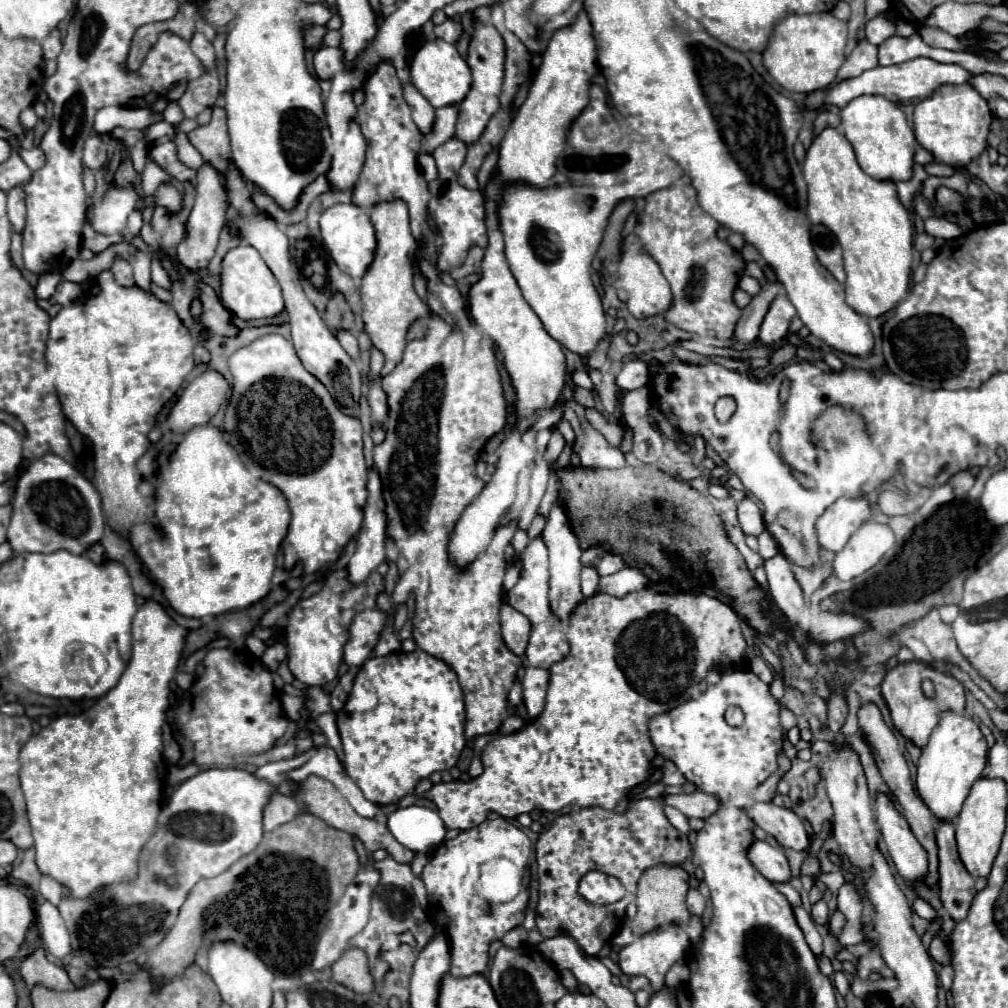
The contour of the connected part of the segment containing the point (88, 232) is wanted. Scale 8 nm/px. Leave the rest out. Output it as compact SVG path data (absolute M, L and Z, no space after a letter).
M86 219L84 221L84 229L82 229L82 245L86 247L86 249L90 249L92 253L102 253L104 249L108 249L110 245L115 243L123 242L124 239L121 235L100 235L100 233L96 233L94 229L92 229L92 225L90 225L90 221Z

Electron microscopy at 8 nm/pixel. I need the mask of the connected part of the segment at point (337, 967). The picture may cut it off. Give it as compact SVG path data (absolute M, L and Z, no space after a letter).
M348 949L334 965L332 965L332 979L354 993L372 993L374 979L368 971L368 959L362 949Z

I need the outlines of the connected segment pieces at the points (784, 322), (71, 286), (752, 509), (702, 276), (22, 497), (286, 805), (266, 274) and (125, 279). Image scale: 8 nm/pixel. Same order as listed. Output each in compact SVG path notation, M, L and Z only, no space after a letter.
M780 295L772 301L766 317L764 317L764 323L760 327L760 335L758 335L758 341L760 343L776 343L780 341L782 337L786 337L788 333L788 327L790 327L790 321L792 317L796 315L796 309L794 305L788 301L786 295Z
M60 281L60 285L56 287L56 293L52 295L52 301L60 303L60 305L70 305L72 301L76 301L82 295L82 287L78 283L70 283L70 281Z
M744 497L738 503L738 519L742 525L742 531L746 535L760 535L766 527L764 527L764 519L762 519L762 511L758 507L758 503L750 497Z
M672 185L672 187L668 187L668 189L660 189L660 191L650 193L650 195L646 197L646 207L638 213L638 223L636 223L636 227L634 227L634 235L640 237L644 249L646 249L648 255L660 265L660 271L664 273L664 277L668 279L668 283L670 283L670 287L672 287L674 303L672 303L672 307L664 313L664 315L666 315L666 321L672 323L672 325L676 325L676 327L680 327L680 329L684 329L684 331L692 331L692 333L698 333L698 335L710 335L710 337L718 337L718 339L730 339L730 337L734 335L734 327L736 327L736 323L738 323L738 319L740 319L740 313L742 313L740 307L734 303L732 293L734 293L734 289L736 289L736 285L738 285L738 281L740 281L740 277L742 277L742 273L744 273L744 265L746 265L746 263L744 263L744 259L742 259L726 241L720 241L720 239L718 239L718 235L716 235L718 227L720 227L718 221L712 219L708 213L704 213L704 211L700 209L700 205L698 205L698 201L696 201L696 189L694 189L692 185Z
M48 453L18 479L14 513L8 527L8 543L14 553L52 553L66 549L72 555L82 555L102 539L102 533L104 517L96 487L62 457Z
M312 775L312 777L308 777L304 783L300 783L300 791L298 791L296 795L274 795L274 797L272 797L270 805L264 809L264 829L266 829L266 831L272 831L272 829L276 829L278 825L288 823L288 821L292 821L296 815L302 815L302 813L316 815L316 817L320 817L324 823L328 823L330 827L342 829L342 831L346 831L346 833L350 833L350 835L354 835L354 837L358 837L358 839L364 843L364 847L366 847L368 851L386 849L388 855L392 855L398 863L412 863L414 853L412 853L410 849L406 849L404 845L400 845L400 843L392 837L392 833L388 831L388 825L386 825L388 817L386 817L384 813L378 813L378 815L372 817L372 819L360 817L360 815L350 807L350 803L342 797L342 793L340 793L330 781L326 781L326 779L322 779L322 777L316 777L316 775Z
M242 243L226 253L226 257L222 261L220 277L222 277L220 299L236 317L268 319L268 317L276 317L278 313L282 313L284 301L282 301L280 285L278 285L276 277L272 275L272 271L268 269L268 265L264 263L264 259L260 257L260 253L256 249L252 249L250 245Z
M116 257L114 263L112 263L112 267L110 267L110 271L112 271L114 279L116 279L120 285L126 285L126 287L128 287L128 285L134 285L130 261L126 261L126 259L122 259L122 257Z

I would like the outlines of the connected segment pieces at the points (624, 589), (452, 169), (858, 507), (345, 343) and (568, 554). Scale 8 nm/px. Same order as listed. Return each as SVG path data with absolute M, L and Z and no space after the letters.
M624 567L608 577L600 577L600 591L614 595L614 597L624 597L632 591L642 591L648 585L648 577L634 567Z
M450 139L446 141L444 145L440 145L434 153L432 153L434 161L436 161L436 167L438 167L438 177L434 181L428 183L428 191L432 197L438 197L438 191L440 187L454 179L464 163L464 157L466 157L466 145L460 143L458 139Z
M838 499L816 521L816 535L822 549L838 553L848 537L870 517L866 499Z
M340 329L340 331L336 333L336 337L338 337L340 345L344 347L344 351L346 351L346 353L348 353L352 359L358 359L358 357L360 357L358 339L356 339L356 335L354 335L352 331L348 331L348 329Z
M554 503L554 507L550 509L550 513L546 517L546 527L542 531L542 537L544 537L544 543L546 543L548 553L550 553L550 607L552 607L552 613L558 619L562 619L560 625L564 629L568 615L584 599L584 595L580 591L580 571L582 571L580 555L582 555L582 549L578 545L576 535L570 529L566 509L560 503Z

